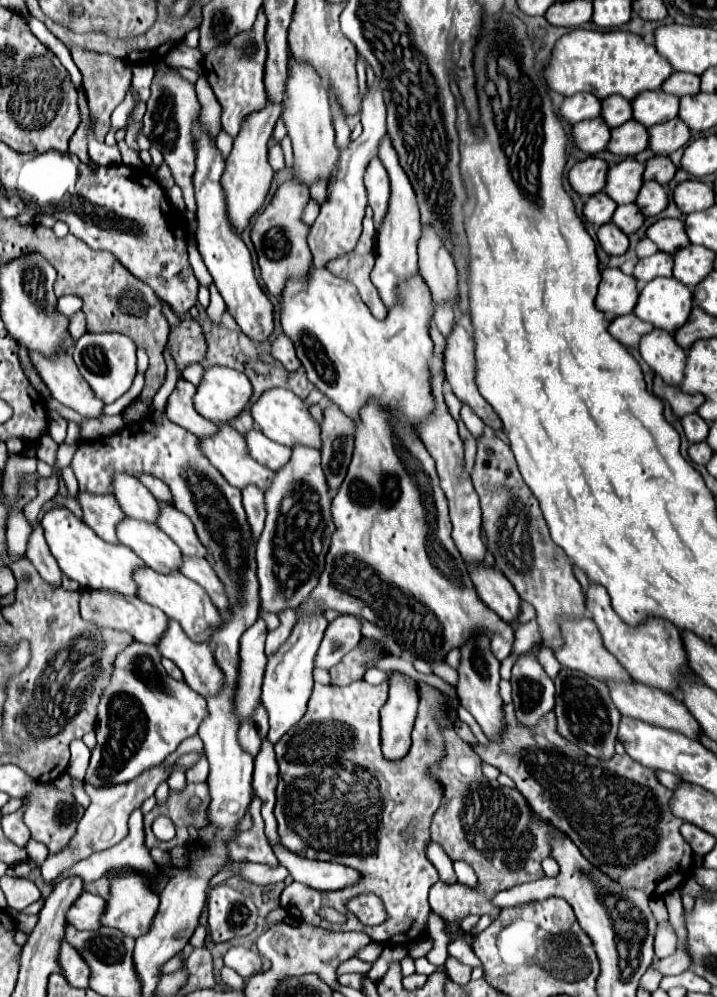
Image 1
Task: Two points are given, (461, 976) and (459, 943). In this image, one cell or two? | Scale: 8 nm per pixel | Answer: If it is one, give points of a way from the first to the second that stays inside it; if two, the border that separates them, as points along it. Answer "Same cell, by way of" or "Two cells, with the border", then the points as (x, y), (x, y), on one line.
Two cells, with the border (448, 957), (454, 958), (455, 960), (461, 962), (461, 964), (465, 964), (465, 966), (470, 966), (472, 969)

